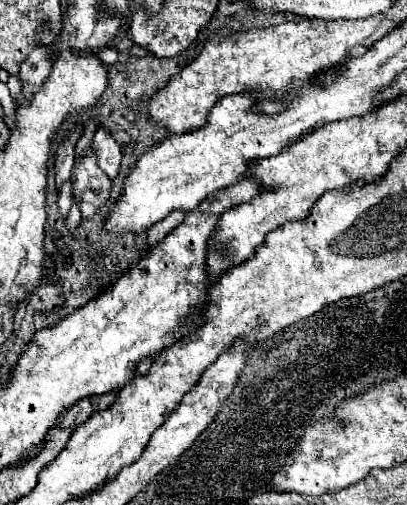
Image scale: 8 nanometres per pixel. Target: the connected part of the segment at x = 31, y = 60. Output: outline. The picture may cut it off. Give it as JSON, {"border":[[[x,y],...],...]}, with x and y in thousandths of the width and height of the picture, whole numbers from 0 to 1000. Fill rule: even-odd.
{"border":[[[88,93],[69,109],[69,117],[54,125],[54,137],[49,137],[49,156],[59,160],[64,192],[79,192],[79,184],[93,180],[93,172],[123,145],[123,129],[128,129],[123,113],[113,109],[113,101],[103,93]]]}

